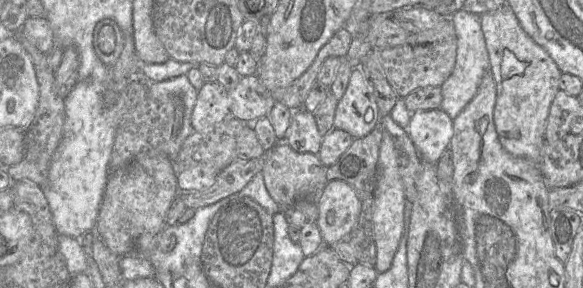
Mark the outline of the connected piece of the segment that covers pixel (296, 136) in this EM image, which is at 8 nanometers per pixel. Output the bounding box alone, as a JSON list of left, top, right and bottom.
[279,109,323,155]

